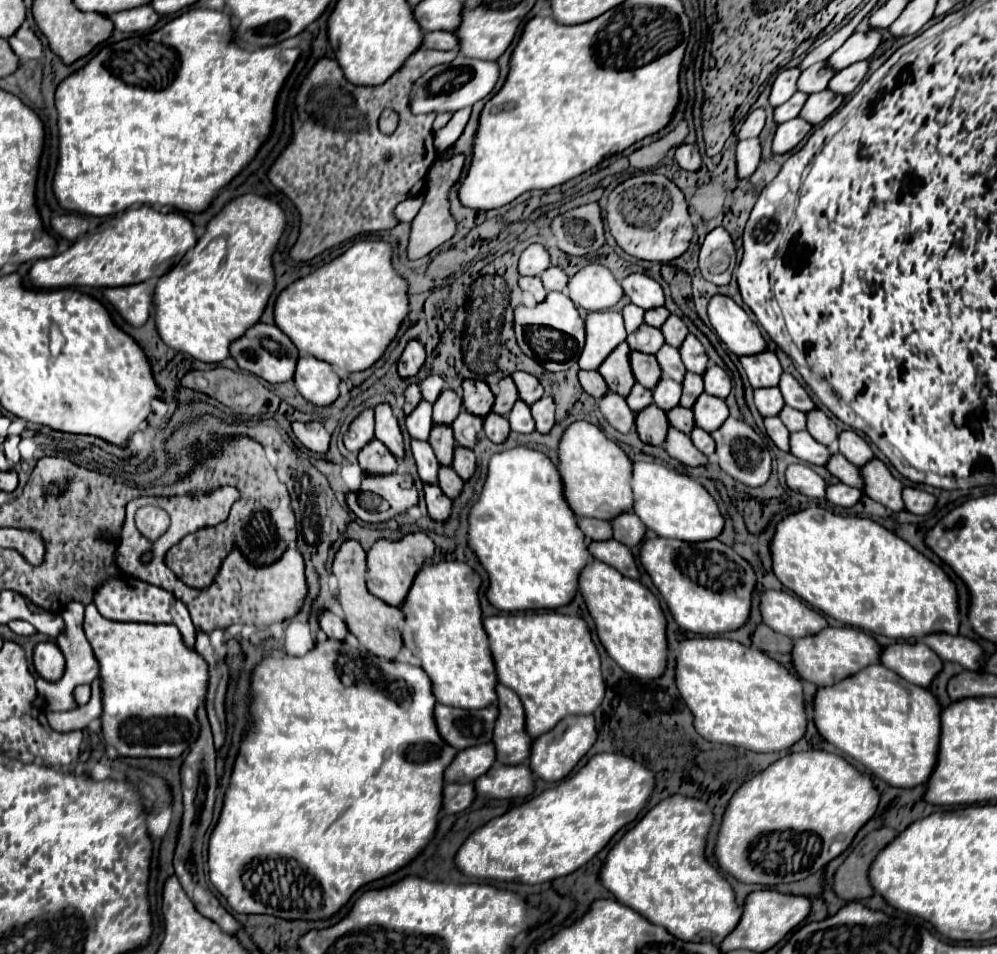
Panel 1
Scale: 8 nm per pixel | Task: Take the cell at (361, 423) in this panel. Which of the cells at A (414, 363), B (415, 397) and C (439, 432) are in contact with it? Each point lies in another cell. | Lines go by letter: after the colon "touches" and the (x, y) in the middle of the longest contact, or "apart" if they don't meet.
A: apart
B: apart
C: apart

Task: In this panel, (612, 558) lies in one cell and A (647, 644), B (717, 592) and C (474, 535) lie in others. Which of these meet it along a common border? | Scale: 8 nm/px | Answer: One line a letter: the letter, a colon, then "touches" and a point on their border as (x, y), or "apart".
A: touches (615, 568)
B: touches (639, 564)
C: touches (591, 550)

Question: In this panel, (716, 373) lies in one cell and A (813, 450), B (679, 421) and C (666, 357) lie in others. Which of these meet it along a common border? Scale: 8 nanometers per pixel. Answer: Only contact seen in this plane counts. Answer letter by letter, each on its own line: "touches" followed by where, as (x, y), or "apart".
A: apart
B: apart
C: apart

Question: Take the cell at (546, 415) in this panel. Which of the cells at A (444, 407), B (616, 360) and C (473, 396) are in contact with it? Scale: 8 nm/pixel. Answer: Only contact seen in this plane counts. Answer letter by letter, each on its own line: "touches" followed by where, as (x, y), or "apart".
A: apart
B: apart
C: apart

